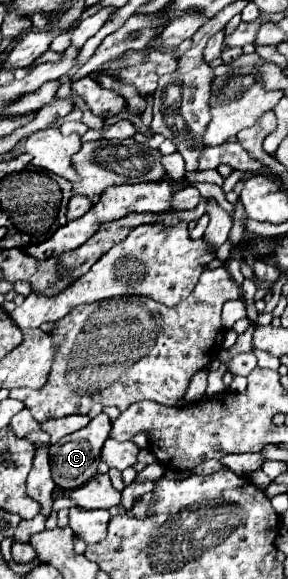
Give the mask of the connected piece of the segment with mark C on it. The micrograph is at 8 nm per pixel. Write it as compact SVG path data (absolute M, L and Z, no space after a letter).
M106 413L96 415L84 429L66 435L64 439L60 439L58 443L54 443L50 447L50 467L52 467L52 479L58 487L62 489L76 489L80 485L84 485L86 481L90 481L90 477L94 477L98 473L98 463L100 463L100 451L104 441L108 439L108 433L112 429L112 421L108 419Z

